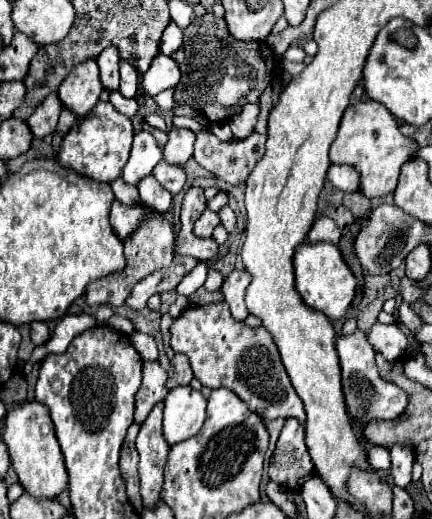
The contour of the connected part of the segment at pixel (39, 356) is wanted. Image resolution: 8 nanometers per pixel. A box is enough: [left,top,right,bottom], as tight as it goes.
[30,313,96,363]

